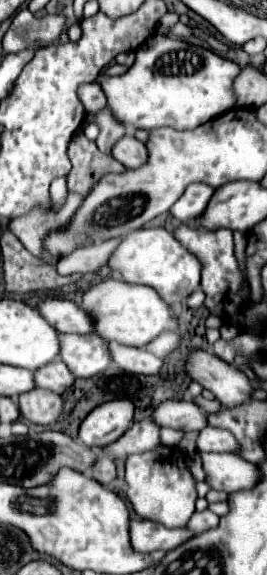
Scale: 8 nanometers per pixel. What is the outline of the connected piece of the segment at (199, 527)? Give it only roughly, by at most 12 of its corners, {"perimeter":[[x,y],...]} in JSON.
{"perimeter":[[195,511],[187,527],[195,536],[214,529],[218,515]]}

